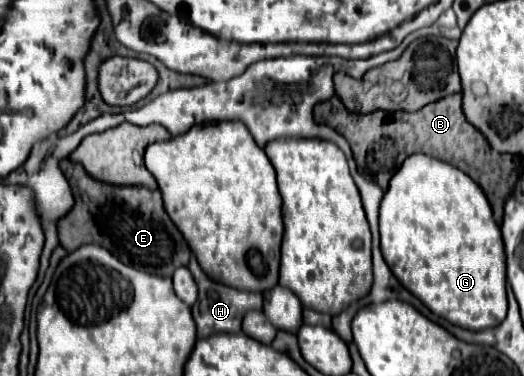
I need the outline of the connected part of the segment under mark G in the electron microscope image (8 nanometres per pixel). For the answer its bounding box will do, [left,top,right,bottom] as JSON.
[379,156,507,330]

